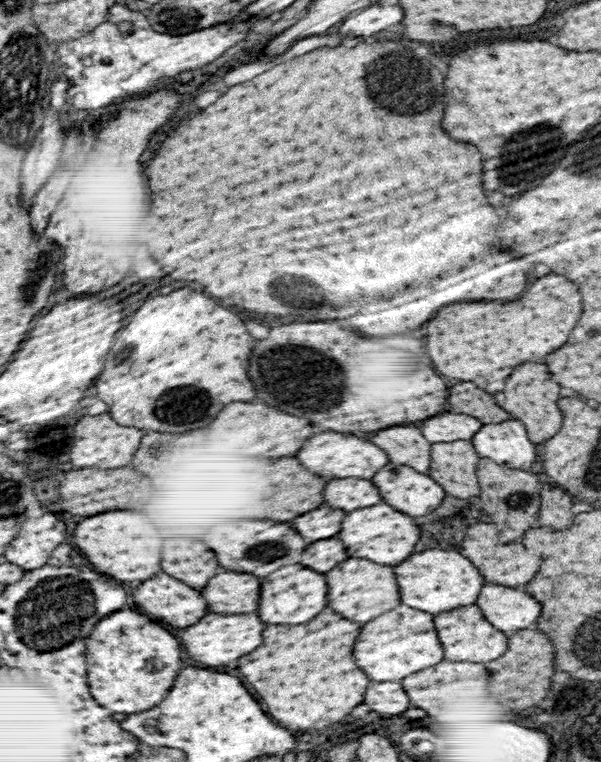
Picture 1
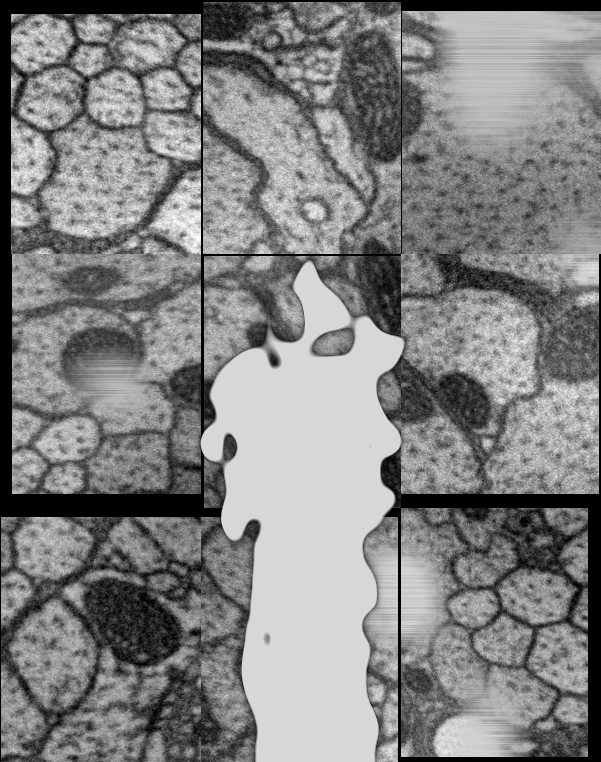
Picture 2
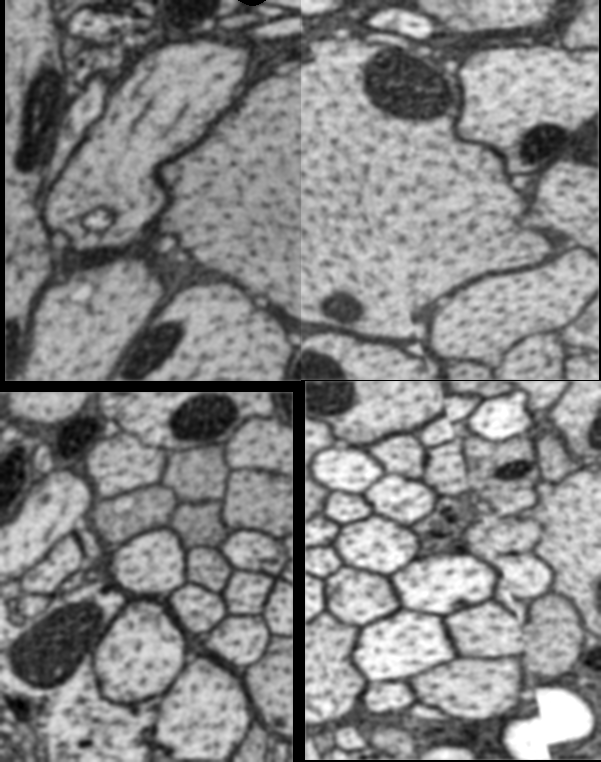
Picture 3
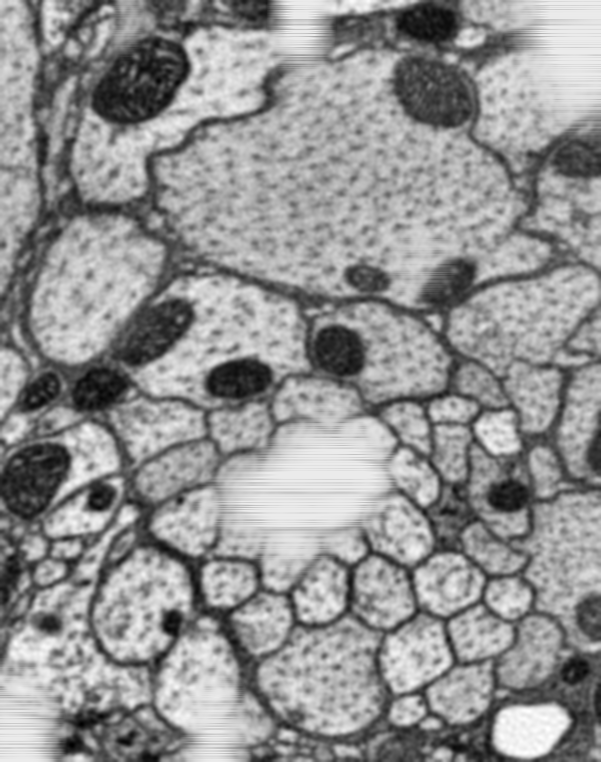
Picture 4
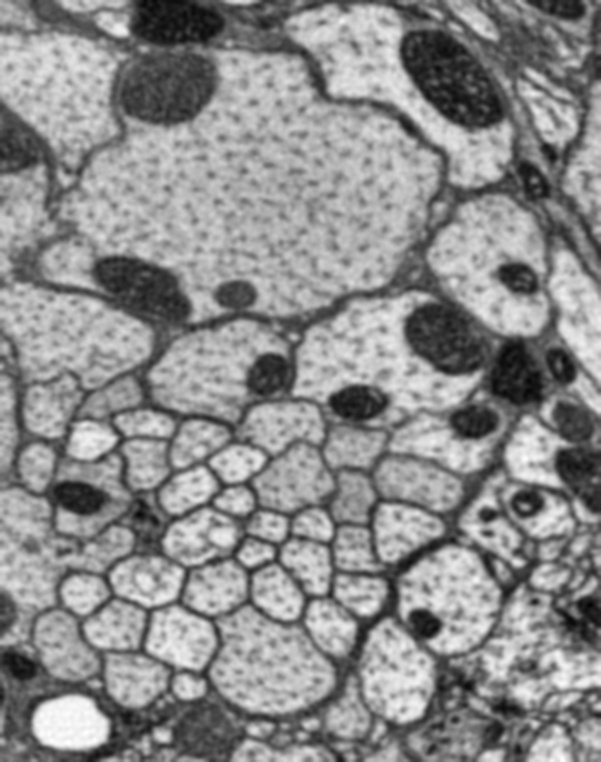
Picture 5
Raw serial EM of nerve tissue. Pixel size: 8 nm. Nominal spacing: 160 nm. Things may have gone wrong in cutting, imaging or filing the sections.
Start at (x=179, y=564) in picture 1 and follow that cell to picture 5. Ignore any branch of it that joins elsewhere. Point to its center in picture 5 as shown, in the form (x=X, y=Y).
(x=352, y=552)

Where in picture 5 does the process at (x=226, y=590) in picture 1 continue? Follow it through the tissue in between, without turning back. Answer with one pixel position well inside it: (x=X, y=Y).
(x=307, y=562)

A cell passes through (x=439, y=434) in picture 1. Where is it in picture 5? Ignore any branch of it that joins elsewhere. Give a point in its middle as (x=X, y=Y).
(x=150, y=423)

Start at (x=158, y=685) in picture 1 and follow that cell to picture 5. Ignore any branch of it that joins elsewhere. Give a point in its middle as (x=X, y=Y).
(x=443, y=596)

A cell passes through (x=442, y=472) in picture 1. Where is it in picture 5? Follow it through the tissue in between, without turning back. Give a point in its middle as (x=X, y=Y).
(x=146, y=469)

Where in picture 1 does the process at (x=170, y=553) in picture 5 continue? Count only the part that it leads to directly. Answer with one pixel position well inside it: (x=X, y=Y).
(x=378, y=532)

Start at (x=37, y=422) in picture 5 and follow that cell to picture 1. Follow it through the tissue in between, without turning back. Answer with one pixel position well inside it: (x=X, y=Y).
(x=530, y=398)

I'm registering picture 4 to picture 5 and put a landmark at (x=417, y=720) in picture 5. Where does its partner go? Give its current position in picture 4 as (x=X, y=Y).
(x=170, y=713)

